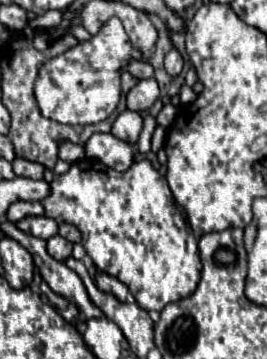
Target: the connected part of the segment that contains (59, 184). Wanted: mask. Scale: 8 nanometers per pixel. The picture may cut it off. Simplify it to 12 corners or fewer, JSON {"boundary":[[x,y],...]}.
{"boundary":[[149,160],[55,176],[45,216],[143,310],[189,298],[197,238]]}

